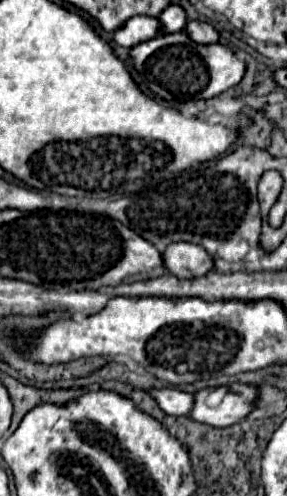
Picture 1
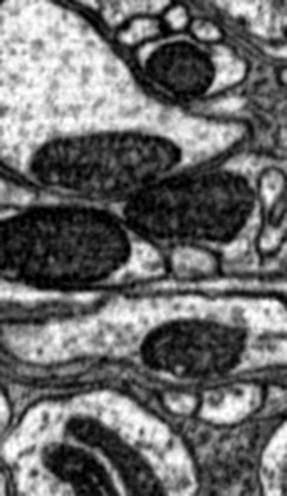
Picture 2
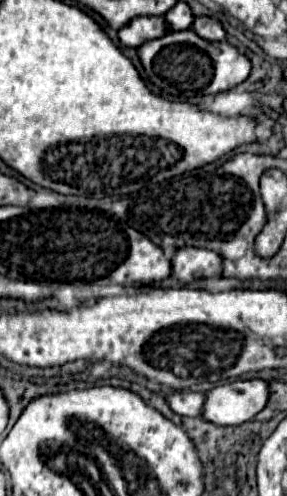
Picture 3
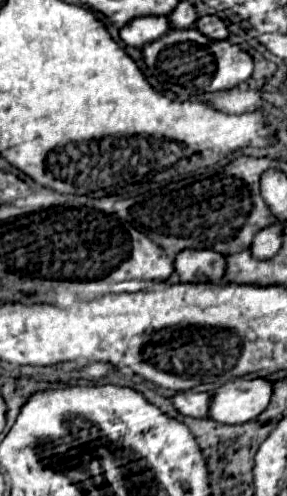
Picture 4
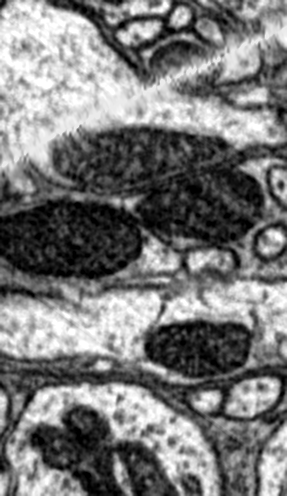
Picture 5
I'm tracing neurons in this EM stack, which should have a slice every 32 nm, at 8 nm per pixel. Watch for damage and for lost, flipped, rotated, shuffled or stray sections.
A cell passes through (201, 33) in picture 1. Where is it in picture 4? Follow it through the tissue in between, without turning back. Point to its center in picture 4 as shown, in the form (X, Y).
(213, 27)

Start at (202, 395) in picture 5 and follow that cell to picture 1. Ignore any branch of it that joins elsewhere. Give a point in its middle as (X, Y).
(173, 401)

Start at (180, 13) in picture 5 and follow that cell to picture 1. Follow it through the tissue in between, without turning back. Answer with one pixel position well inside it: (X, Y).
(173, 19)

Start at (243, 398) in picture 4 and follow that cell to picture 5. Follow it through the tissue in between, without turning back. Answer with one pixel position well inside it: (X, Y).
(249, 398)

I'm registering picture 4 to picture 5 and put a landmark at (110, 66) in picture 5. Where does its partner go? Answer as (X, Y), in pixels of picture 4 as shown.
(117, 63)

